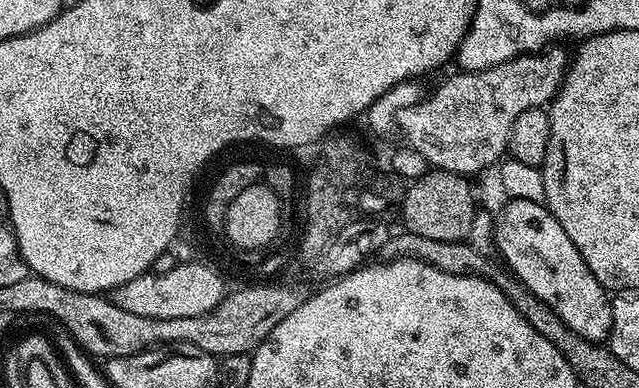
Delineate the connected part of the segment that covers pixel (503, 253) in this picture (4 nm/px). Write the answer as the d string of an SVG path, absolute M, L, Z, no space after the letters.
M507 199L495 223L495 247L508 271L519 278L533 294L541 297L573 333L590 343L602 344L611 333L611 304L608 292L589 273L589 265L569 241L565 229L543 203Z

